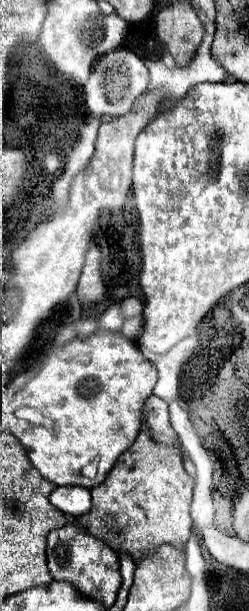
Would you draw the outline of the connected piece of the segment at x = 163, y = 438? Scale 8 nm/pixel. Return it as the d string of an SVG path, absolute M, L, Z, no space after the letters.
M149 396L145 406L143 406L143 424L149 428L149 432L153 434L153 440L157 440L159 444L165 446L181 446L179 436L175 434L175 430L171 428L169 422L169 410L167 410L167 402L157 398L157 396Z

